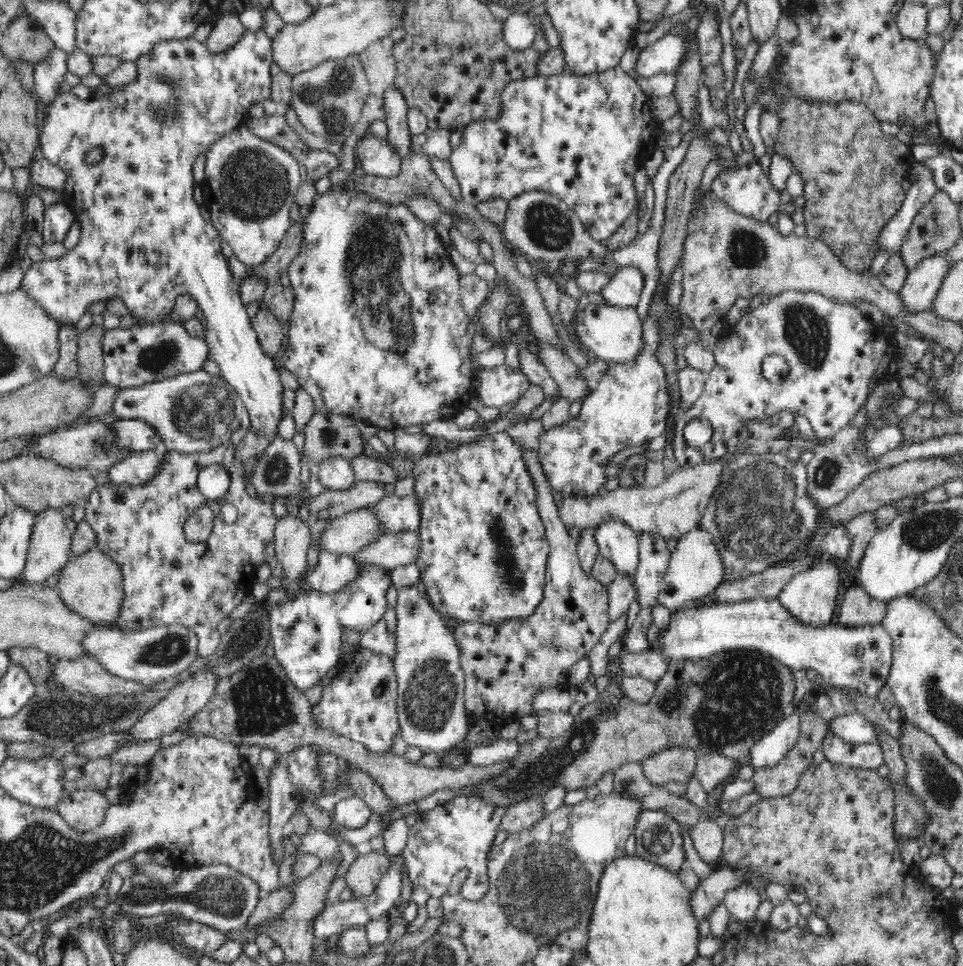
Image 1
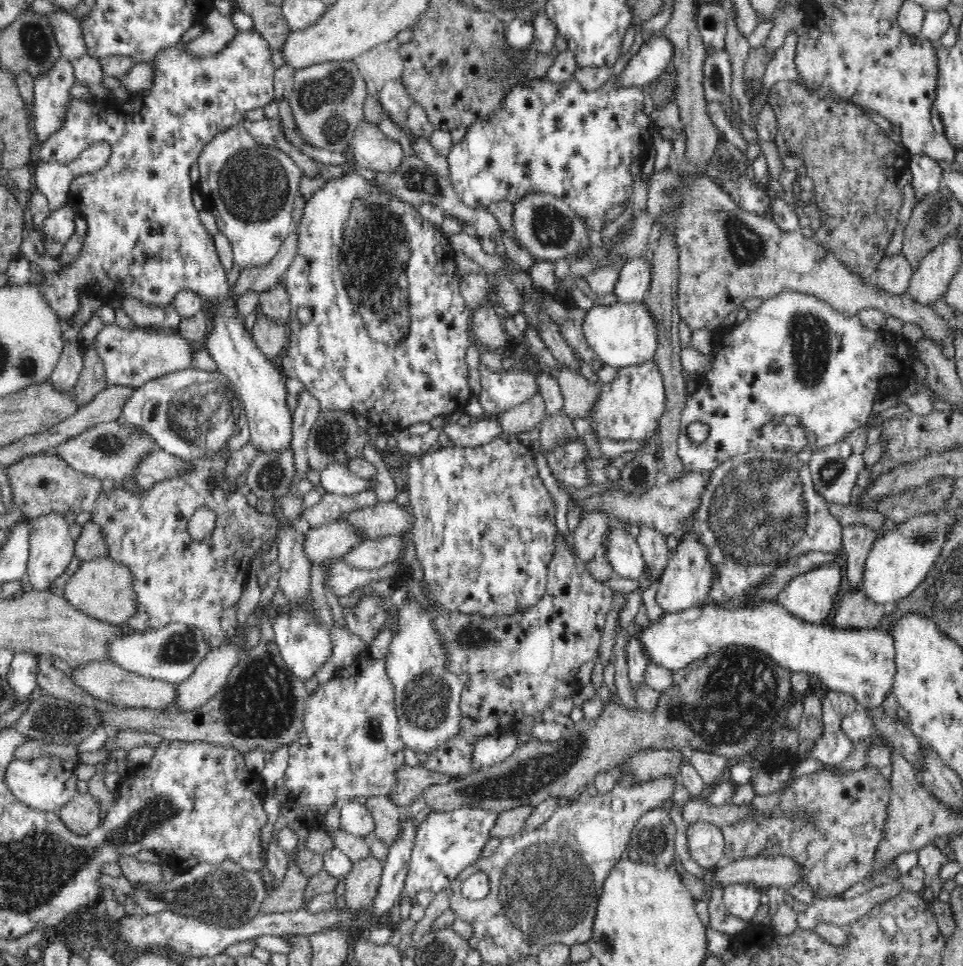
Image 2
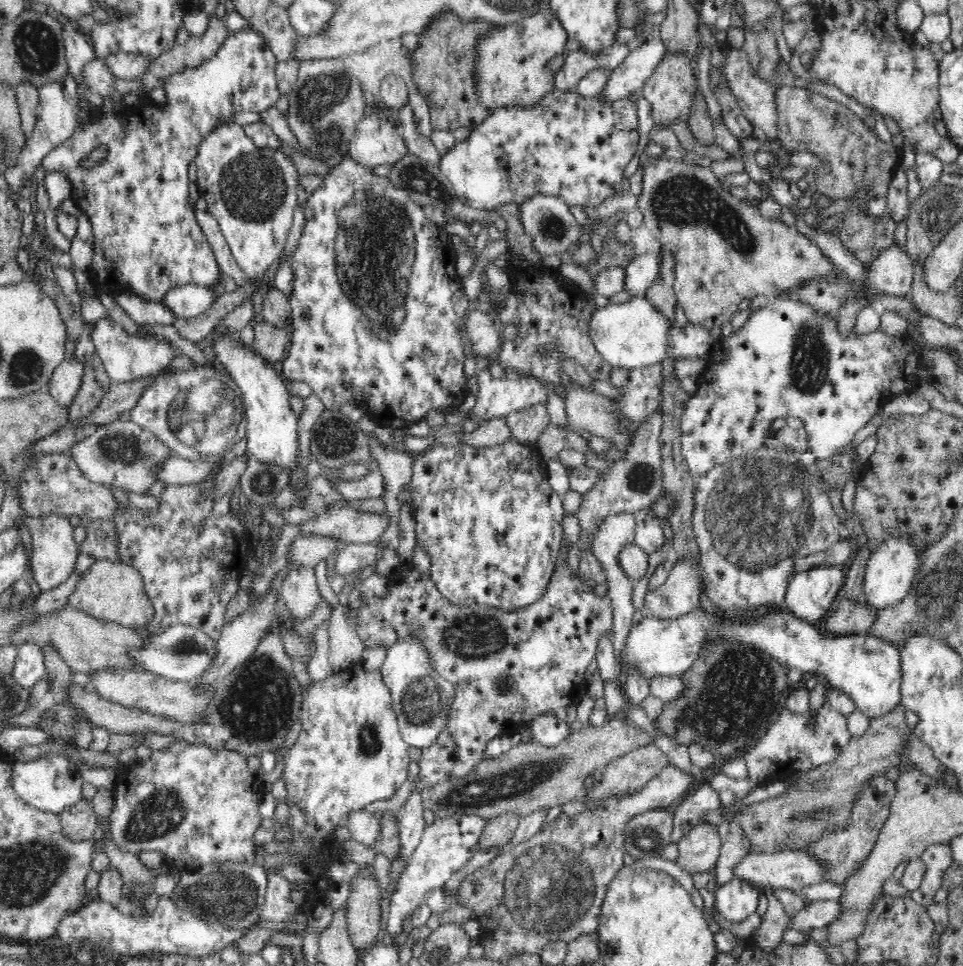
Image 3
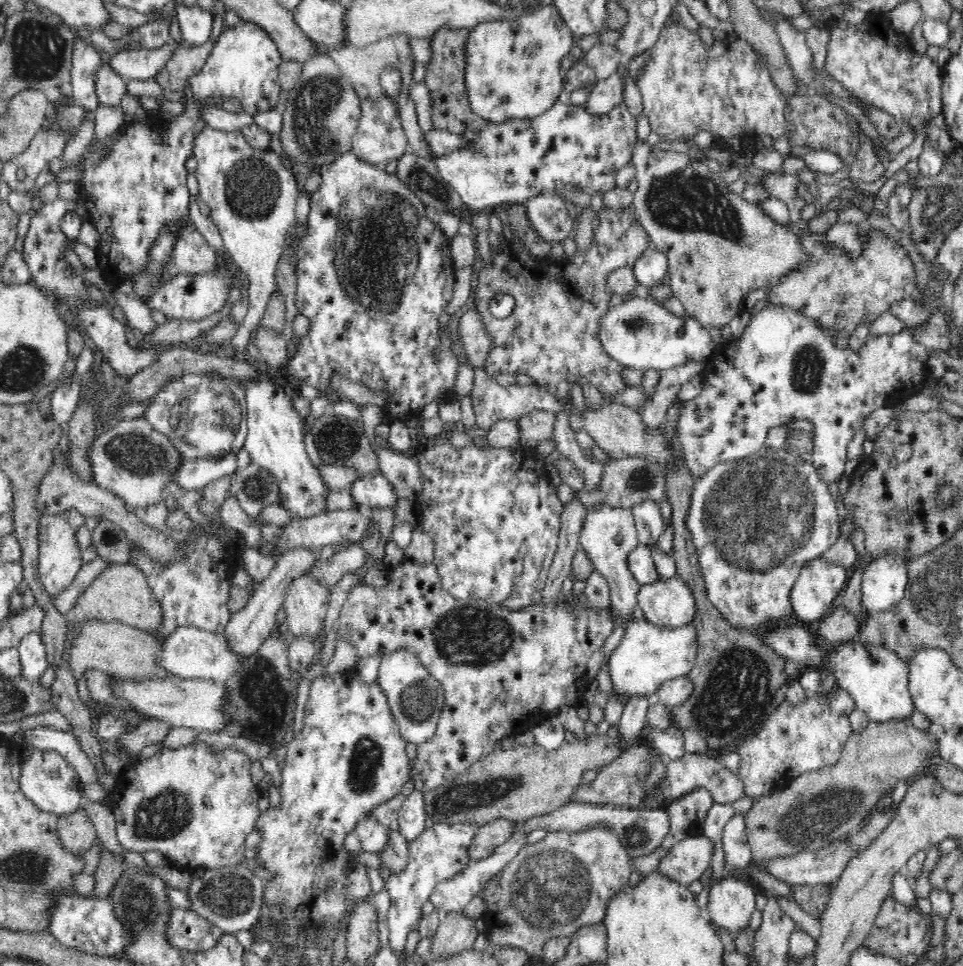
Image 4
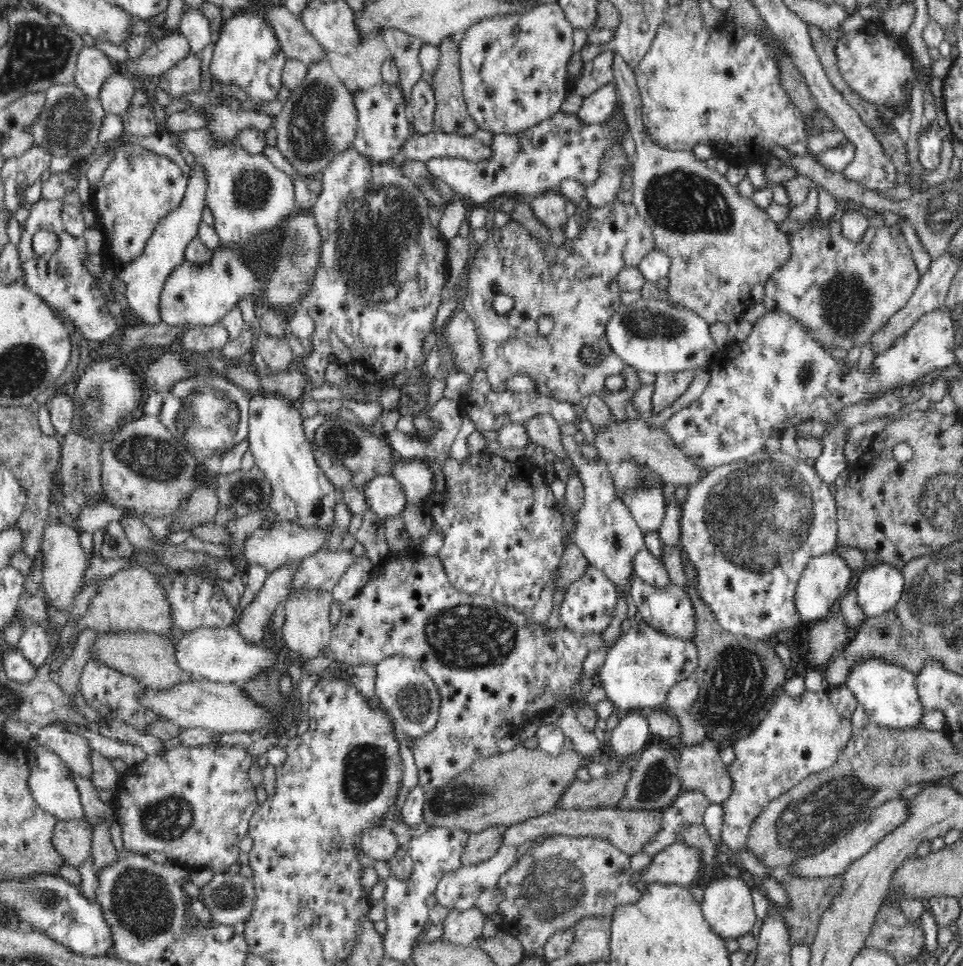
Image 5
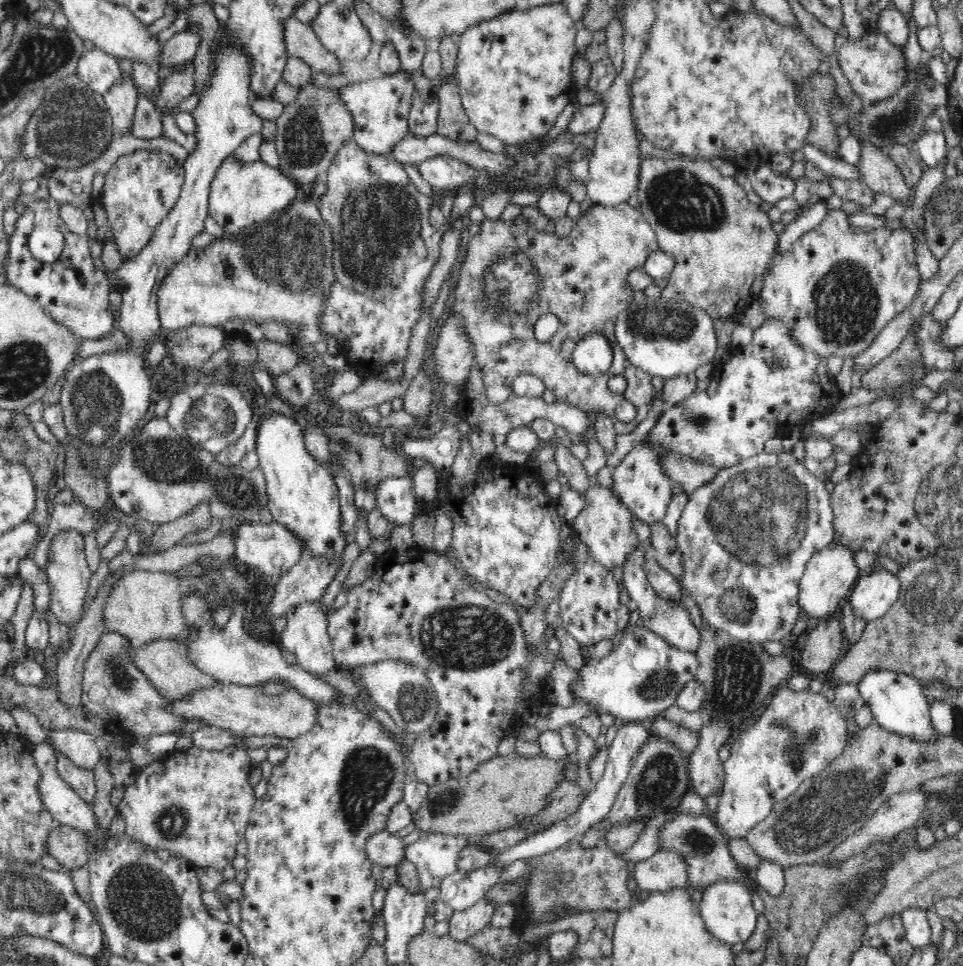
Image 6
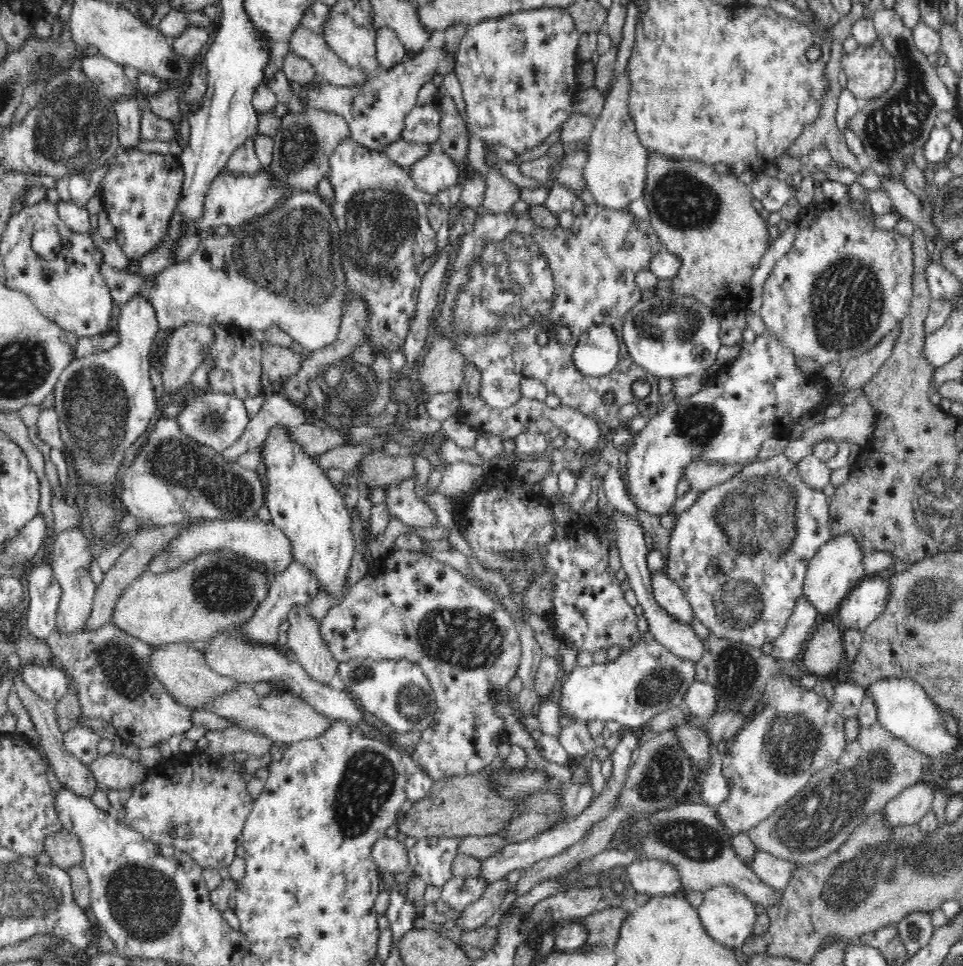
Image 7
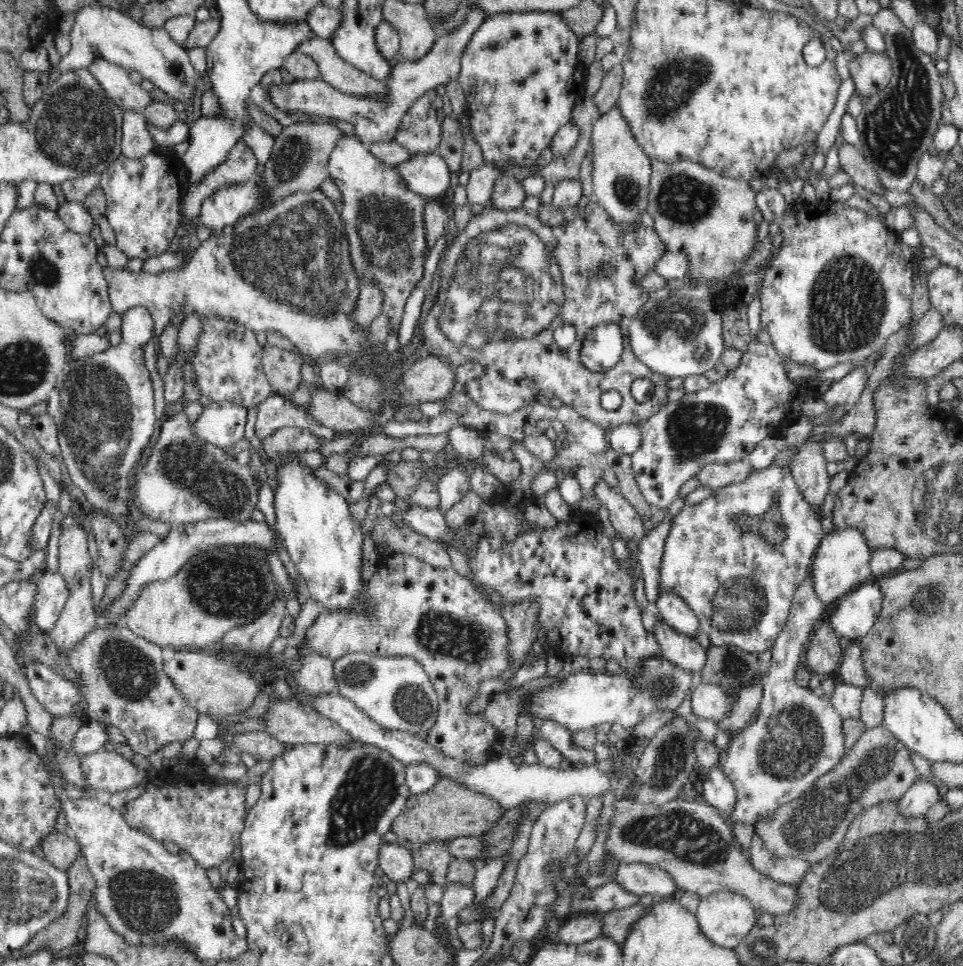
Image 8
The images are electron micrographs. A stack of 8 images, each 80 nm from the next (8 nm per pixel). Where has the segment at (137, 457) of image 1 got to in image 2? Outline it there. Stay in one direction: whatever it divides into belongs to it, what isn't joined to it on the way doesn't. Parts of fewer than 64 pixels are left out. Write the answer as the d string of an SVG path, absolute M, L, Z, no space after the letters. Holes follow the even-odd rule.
M157 448L136 464L136 470L134 470L136 488L147 488L160 482L161 479L173 477L182 463L180 457Z

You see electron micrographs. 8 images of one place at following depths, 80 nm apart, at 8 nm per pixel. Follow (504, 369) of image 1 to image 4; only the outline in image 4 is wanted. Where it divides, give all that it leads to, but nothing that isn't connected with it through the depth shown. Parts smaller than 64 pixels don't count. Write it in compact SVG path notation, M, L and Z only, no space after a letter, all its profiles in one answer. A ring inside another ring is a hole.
M485 366L475 368L474 388L472 394L472 407L475 415L475 425L488 431L500 420L514 420L531 414L534 410L544 410L558 415L563 411L569 412L569 403L556 399L550 392L538 386L500 386L495 378L485 372Z

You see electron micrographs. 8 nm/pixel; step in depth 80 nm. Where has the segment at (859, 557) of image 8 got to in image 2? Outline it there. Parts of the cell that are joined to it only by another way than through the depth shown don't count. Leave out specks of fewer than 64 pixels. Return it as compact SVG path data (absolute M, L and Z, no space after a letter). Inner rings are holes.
M816 567L789 580L778 593L776 600L802 621L822 624L834 608L840 580L840 568Z

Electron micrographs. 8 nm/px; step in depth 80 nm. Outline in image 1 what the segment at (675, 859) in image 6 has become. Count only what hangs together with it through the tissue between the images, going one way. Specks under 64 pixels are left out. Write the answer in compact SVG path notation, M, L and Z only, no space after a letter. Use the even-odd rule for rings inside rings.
M698 818L690 832L692 846L700 859L709 866L717 867L723 854L723 827L716 818Z

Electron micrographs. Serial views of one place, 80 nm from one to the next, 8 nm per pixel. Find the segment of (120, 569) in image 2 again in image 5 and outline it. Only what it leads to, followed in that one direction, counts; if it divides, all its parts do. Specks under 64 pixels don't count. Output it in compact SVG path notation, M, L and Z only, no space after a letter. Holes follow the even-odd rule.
M144 566L130 567L118 570L114 576L104 579L94 598L90 600L90 606L86 614L76 622L76 630L72 632L72 638L67 648L60 656L50 663L50 674L57 676L60 666L66 662L66 658L72 654L77 635L84 629L96 631L124 631L134 630L168 636L169 627L172 626L172 607L164 597L164 590L156 584L156 575L151 574Z

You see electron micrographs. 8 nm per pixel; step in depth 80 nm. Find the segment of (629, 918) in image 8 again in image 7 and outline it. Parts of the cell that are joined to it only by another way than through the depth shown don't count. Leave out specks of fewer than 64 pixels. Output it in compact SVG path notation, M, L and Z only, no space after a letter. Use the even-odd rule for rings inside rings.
M609 907L574 922L583 924L588 931L588 940L584 945L610 948L615 946L620 936L621 924L628 916L629 914L619 907Z

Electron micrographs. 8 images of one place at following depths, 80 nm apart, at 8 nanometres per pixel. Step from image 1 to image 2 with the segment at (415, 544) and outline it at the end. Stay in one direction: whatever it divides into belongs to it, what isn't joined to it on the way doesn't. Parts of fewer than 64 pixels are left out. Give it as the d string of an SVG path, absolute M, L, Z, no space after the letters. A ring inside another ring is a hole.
M388 535L374 540L365 539L344 553L341 560L358 570L376 570L388 563L399 563L402 546L400 535Z

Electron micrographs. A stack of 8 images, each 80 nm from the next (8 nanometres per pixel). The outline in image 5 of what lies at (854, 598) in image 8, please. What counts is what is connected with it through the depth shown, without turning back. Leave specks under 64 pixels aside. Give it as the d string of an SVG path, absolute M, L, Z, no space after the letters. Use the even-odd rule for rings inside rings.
M889 563L863 570L855 577L857 601L867 618L892 610L902 598L905 578L901 568Z

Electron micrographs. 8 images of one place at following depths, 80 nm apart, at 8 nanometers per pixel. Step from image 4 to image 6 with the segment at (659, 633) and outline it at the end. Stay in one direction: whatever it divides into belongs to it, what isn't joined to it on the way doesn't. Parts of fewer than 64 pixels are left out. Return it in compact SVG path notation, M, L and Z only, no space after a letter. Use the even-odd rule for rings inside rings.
M637 624L610 654L579 669L579 681L571 694L575 702L591 704L598 715L612 714L622 722L642 722L676 705L680 688L695 678L698 668L695 652L673 646L655 631Z

